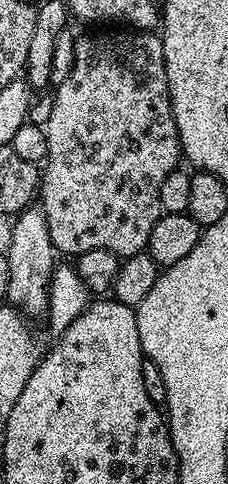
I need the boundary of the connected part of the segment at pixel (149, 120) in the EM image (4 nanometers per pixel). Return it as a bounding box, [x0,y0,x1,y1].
[38,31,182,259]

